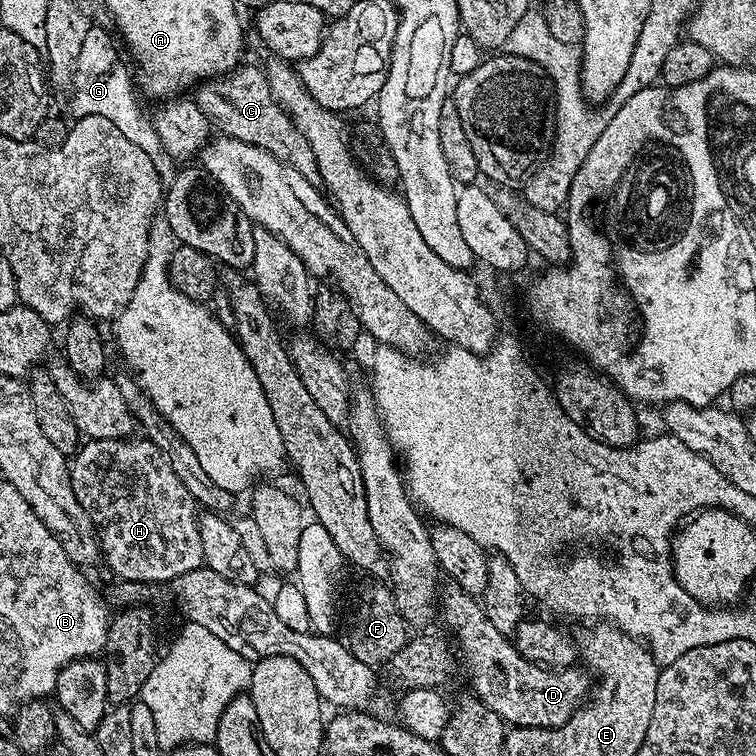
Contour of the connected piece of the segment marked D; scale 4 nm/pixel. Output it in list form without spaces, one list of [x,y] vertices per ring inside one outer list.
[[[460,589],[446,600],[444,624],[454,633],[458,656],[470,676],[471,693],[515,727],[560,728],[583,705],[592,690],[585,670],[549,668],[523,657],[515,643],[486,618],[481,601]]]

